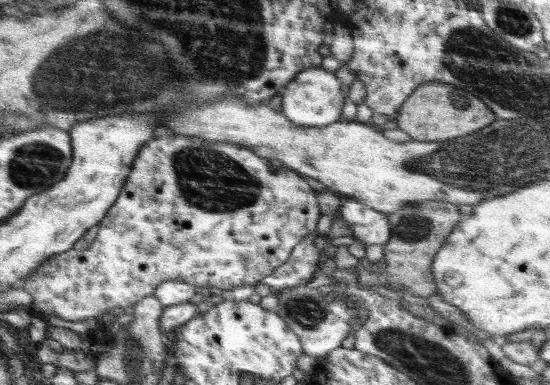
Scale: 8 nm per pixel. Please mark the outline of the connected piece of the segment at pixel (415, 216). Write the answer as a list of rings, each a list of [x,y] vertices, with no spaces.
[[[425,201],[410,203],[404,209],[387,214],[390,222],[390,239],[383,245],[384,261],[382,270],[375,275],[366,269],[366,263],[356,267],[359,273],[358,285],[371,289],[372,286],[385,285],[393,287],[398,284],[414,296],[429,297],[436,293],[436,282],[431,274],[434,255],[444,245],[446,237],[462,220],[458,206],[443,201]]]

